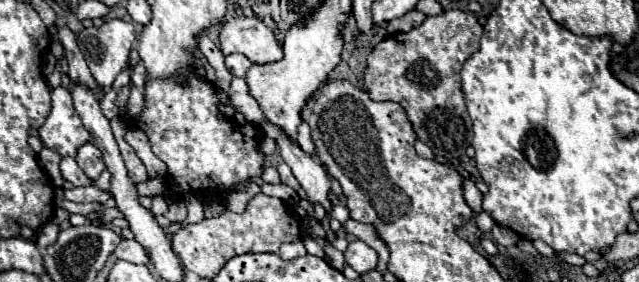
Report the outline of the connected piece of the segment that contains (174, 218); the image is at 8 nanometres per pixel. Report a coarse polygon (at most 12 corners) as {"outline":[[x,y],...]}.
{"outline":[[182,202],[169,205],[168,213],[156,216],[158,224],[166,228],[172,222],[182,223],[187,208]]}

